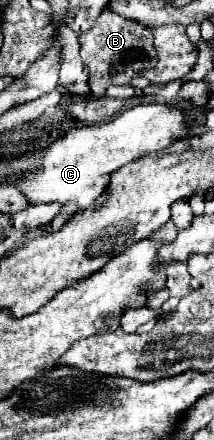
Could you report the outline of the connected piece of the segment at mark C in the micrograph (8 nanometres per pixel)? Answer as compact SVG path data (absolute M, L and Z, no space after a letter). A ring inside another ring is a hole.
M137 105L109 123L93 127L77 127L59 137L49 149L39 155L47 159L47 167L23 173L17 179L17 189L27 195L31 205L39 203L77 203L79 209L87 209L105 189L111 173L129 161L137 161L149 153L169 147L177 139L189 137L193 127L187 123L183 111L167 105Z

